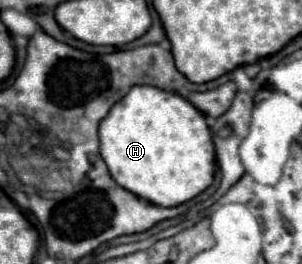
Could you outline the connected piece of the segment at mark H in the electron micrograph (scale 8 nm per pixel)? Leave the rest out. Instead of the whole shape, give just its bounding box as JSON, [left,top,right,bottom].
[100,85,214,207]

